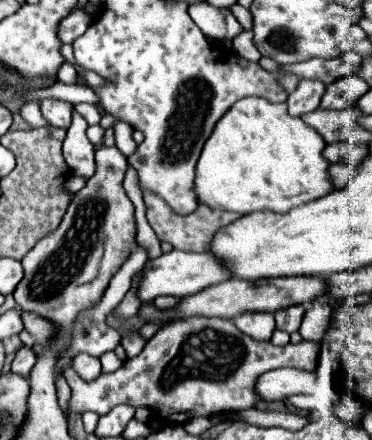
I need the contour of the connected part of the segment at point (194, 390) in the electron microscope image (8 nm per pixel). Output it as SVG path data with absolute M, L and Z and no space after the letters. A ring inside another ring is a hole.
M204 316L184 318L158 330L138 356L128 358L120 370L112 374L100 374L96 380L84 382L68 366L64 370L64 378L72 390L72 396L68 400L66 414L84 414L92 410L102 416L118 404L130 404L134 408L146 406L168 422L186 424L196 416L244 410L260 402L260 398L254 394L254 384L260 374L284 366L314 372L318 352L320 346L306 340L286 346L256 342L242 334L232 320Z

